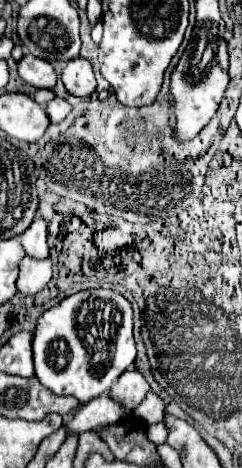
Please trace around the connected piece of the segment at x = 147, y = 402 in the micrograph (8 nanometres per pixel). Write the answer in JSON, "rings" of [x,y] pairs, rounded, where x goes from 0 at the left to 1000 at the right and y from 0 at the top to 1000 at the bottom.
{"rings":[[[616,840],[583,865],[550,878],[550,887],[591,900],[599,908],[632,908],[632,904],[657,904],[674,900],[674,887],[682,887],[682,861],[640,844],[640,840]]]}

